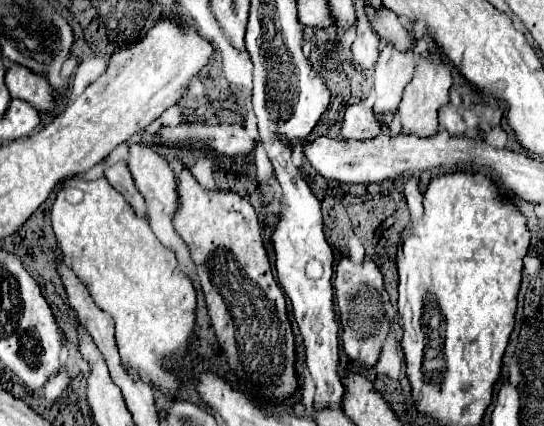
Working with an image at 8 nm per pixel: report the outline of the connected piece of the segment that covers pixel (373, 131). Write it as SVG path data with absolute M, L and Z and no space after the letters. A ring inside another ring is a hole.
M355 103L349 105L345 111L345 123L341 129L341 137L357 137L357 139L373 139L379 135L383 127L387 127L393 119L395 113L387 113L381 119L375 117L373 109L367 107L365 103Z

